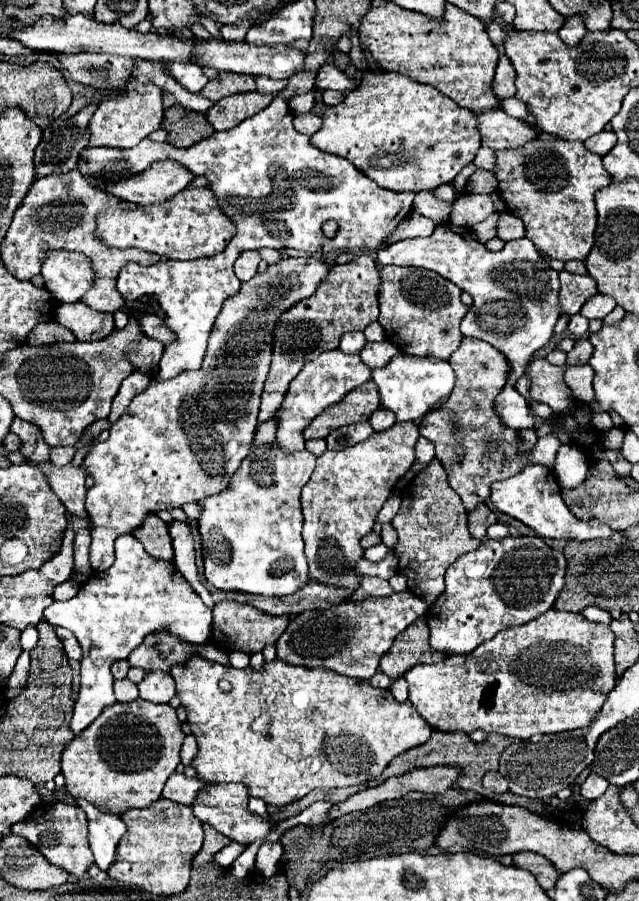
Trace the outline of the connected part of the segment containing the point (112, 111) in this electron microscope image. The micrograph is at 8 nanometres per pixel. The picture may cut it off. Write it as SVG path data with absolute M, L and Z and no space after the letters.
M151 85L151 89L127 89L127 93L119 93L115 99L107 99L95 111L89 123L89 147L135 147L139 141L149 137L155 129L161 127L163 121L163 99L159 89Z

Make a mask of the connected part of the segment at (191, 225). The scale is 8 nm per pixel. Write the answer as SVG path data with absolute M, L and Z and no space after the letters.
M207 187L199 189L183 189L177 193L171 201L165 201L163 205L135 205L135 209L119 209L119 211L103 211L99 215L99 239L103 239L111 247L139 247L151 253L167 255L169 259L199 259L209 257L225 249L227 241L235 235L235 225L231 225L231 219L219 209L215 195Z

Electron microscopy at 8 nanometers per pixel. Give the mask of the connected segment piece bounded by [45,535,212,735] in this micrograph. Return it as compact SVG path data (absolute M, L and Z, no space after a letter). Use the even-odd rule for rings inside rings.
M123 535L119 541L115 541L115 563L105 573L93 573L81 587L79 593L69 601L55 601L45 609L45 621L49 625L65 627L73 631L77 637L81 649L83 649L83 661L81 661L81 689L79 697L75 701L73 717L71 717L71 731L79 735L83 729L87 729L101 711L115 703L113 695L113 675L111 675L111 663L117 659L127 659L129 653L139 647L147 633L153 633L157 629L167 629L169 633L175 633L177 637L189 641L189 643L209 643L211 641L212 610L209 609L199 595L193 591L193 587L185 581L181 573L172 561L151 559L151 555L143 549L143 545L133 535Z

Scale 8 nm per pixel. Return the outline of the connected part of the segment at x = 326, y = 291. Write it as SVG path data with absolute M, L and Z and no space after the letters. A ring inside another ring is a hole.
M361 255L345 265L333 265L311 297L299 301L279 317L273 331L271 371L267 375L265 389L261 395L259 425L277 415L289 383L303 369L305 363L313 361L323 351L337 349L341 335L351 331L363 331L369 323L377 321L379 285L381 285L381 277L379 277L377 263L369 255ZM349 279L353 279L353 283Z

